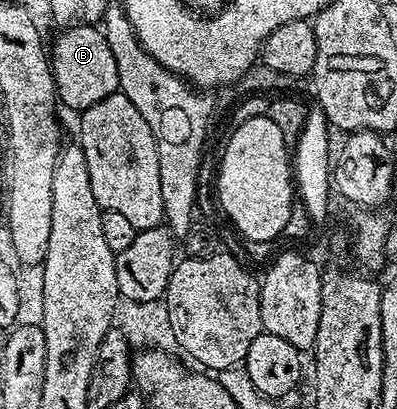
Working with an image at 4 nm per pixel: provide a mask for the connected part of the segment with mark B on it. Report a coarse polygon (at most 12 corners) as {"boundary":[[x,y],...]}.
{"boundary":[[70,24],[49,51],[56,98],[75,112],[119,93],[101,29]]}

